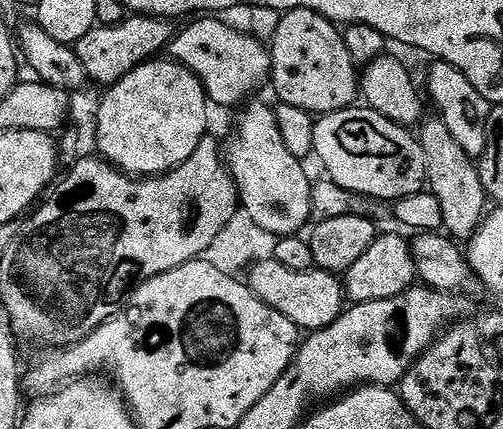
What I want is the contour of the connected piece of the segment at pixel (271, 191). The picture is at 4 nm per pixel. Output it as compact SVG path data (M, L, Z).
M247 102L237 112L238 124L230 135L230 144L224 147L224 158L234 176L234 184L238 186L238 201L267 236L298 235L301 227L311 222L312 184L304 177L301 160L288 149L284 137L280 137L274 122L274 107L254 102Z

